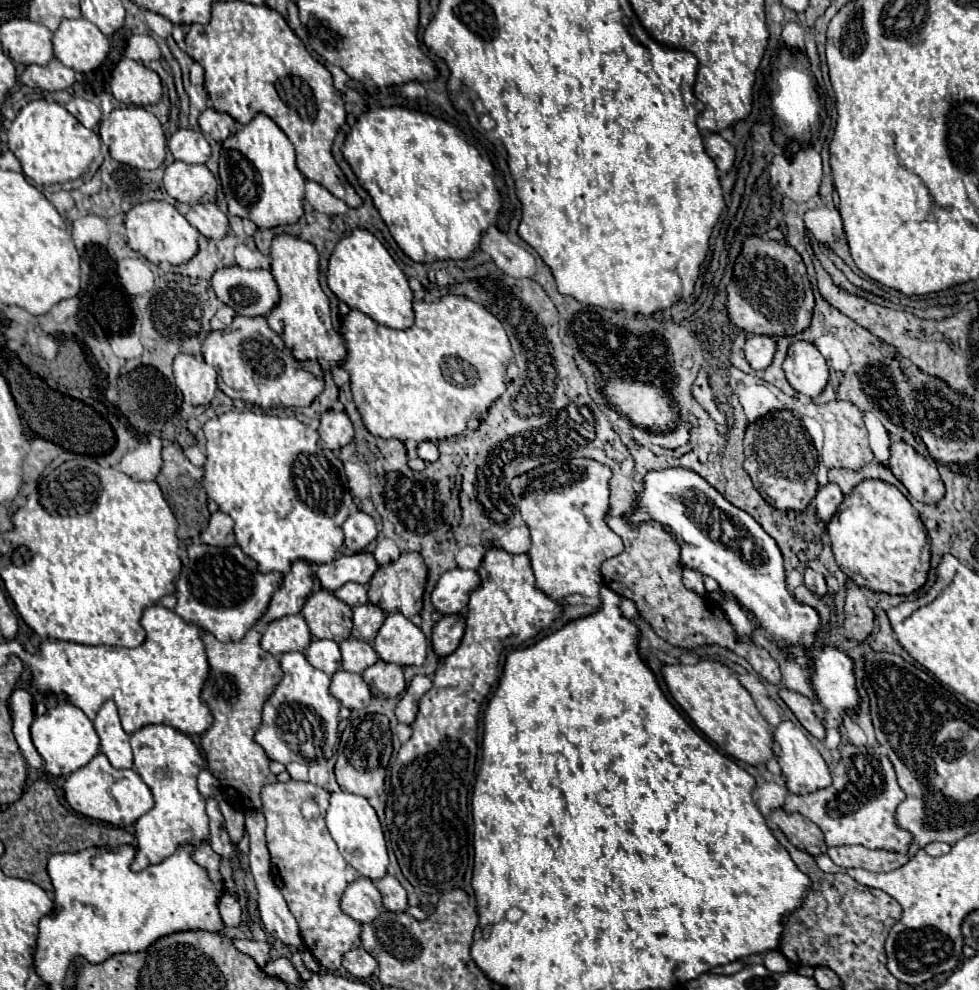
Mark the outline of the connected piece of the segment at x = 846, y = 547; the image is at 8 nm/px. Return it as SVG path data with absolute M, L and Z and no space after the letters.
M862 480L852 488L848 496L844 496L836 516L826 526L830 536L830 546L840 570L852 578L858 586L886 592L886 594L912 594L924 586L926 574L930 568L930 554L926 554L926 530L924 524L910 504L910 500L892 484L884 480Z

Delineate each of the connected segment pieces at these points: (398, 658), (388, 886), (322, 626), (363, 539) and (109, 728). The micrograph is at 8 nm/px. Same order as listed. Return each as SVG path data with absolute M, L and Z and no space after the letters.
M388 614L378 636L374 640L374 650L384 662L400 666L422 666L426 660L426 636L414 626L406 616Z
M386 874L384 878L376 880L376 888L380 890L382 898L384 898L384 908L386 910L392 910L392 912L404 912L408 908L408 902L406 902L406 890L400 886L400 882Z
M328 590L312 594L302 608L302 616L306 618L314 638L342 642L352 636L352 608Z
M352 512L342 528L344 528L344 544L352 552L364 550L378 534L374 518L366 512Z
M112 700L104 702L94 718L94 728L100 736L100 750L108 756L114 768L132 768L130 736L122 730L116 704Z

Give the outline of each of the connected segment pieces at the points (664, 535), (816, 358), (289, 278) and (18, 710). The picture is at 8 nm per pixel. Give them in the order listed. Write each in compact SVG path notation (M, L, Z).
M608 516L606 522L624 540L626 548L622 554L608 558L602 564L600 572L604 578L604 586L608 586L618 596L634 600L640 616L666 642L680 648L696 648L706 644L730 648L738 656L746 658L764 682L776 686L780 684L782 676L778 662L764 648L758 648L752 642L740 642L722 608L682 584L680 546L672 536L668 536L668 532L664 532L662 524L640 524L640 528L632 528L632 524L624 520L624 516Z
M804 340L792 342L784 360L784 372L790 386L806 396L816 398L828 382L828 366L820 350Z
M282 232L272 240L270 256L272 256L270 272L280 290L280 302L266 316L270 328L284 340L284 344L292 350L296 360L324 358L330 366L342 364L342 360L346 358L346 346L342 336L332 326L330 300L322 292L318 282L318 252L314 244Z
M14 690L14 694L10 696L10 710L12 710L12 722L14 722L14 738L26 758L26 762L32 768L40 768L42 766L42 756L38 754L38 750L32 744L30 738L30 724L34 720L34 704L32 704L32 694L26 690Z

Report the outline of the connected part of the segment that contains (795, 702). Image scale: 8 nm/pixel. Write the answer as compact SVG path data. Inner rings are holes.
M782 688L780 690L780 698L786 702L786 706L794 712L794 716L800 720L800 724L818 740L824 740L826 736L826 730L824 730L824 724L820 722L820 718L816 716L816 710L814 710L814 702L798 692L792 692L792 690L786 690Z

